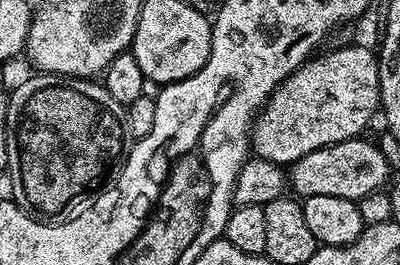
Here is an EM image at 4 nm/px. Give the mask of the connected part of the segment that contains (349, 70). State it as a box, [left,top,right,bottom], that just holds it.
[249,47,379,165]

